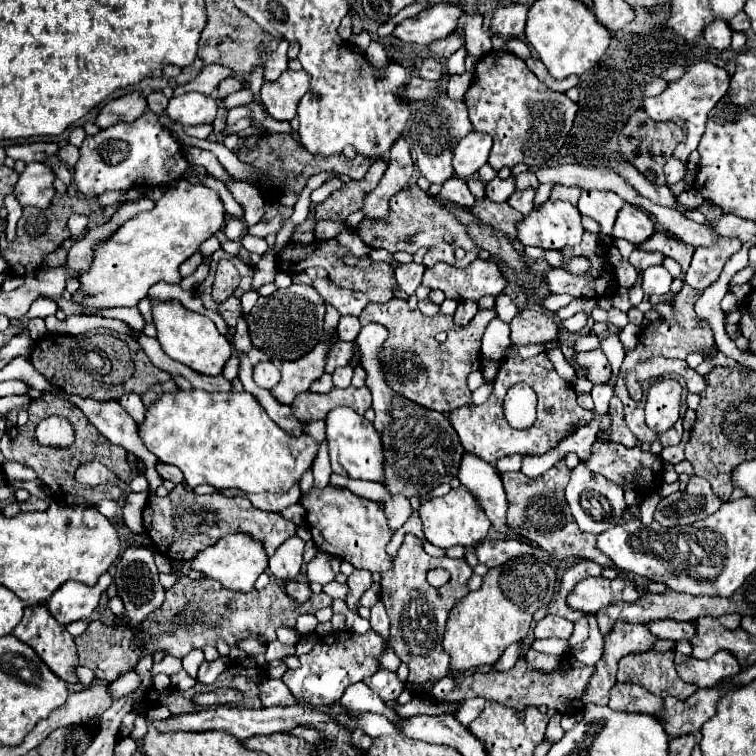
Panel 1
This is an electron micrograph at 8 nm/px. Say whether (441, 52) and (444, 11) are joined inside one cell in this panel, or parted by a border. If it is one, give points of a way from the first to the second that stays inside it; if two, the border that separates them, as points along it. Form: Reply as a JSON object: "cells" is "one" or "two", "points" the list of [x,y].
{"cells":"two","points":[[428,45],[435,43],[437,40],[443,40],[444,37],[451,36],[452,33],[458,34],[459,32]]}

